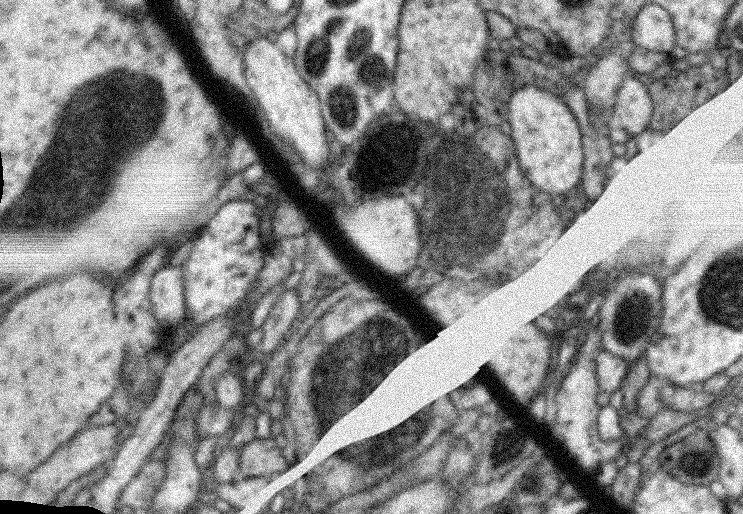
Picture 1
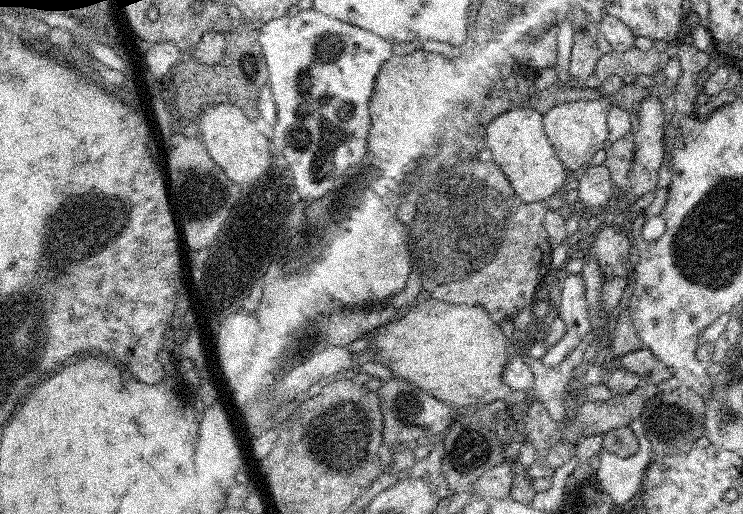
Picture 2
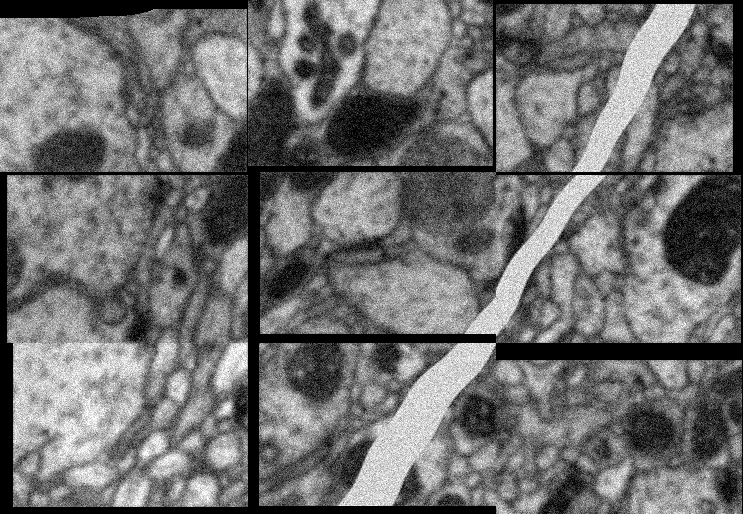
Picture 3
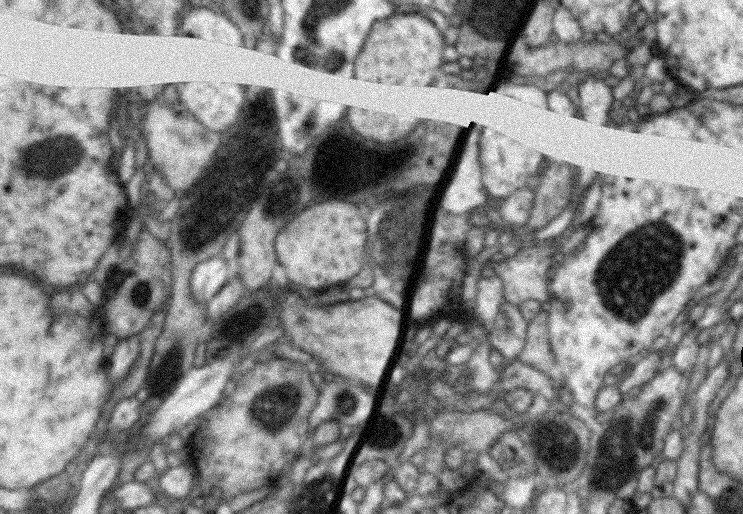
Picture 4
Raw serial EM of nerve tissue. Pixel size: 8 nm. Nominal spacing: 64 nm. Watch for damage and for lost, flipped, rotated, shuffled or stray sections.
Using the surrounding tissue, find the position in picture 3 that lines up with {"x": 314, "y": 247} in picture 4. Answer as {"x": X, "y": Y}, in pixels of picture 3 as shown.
{"x": 351, "y": 204}

